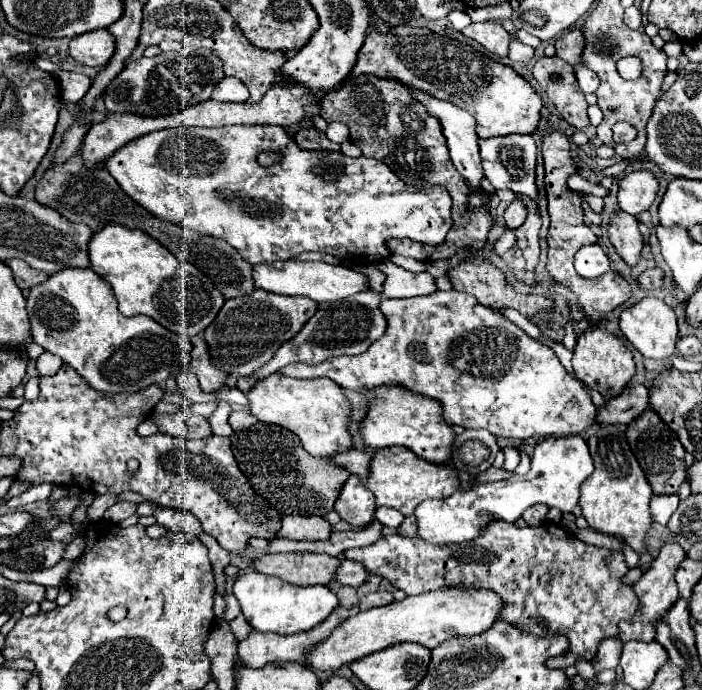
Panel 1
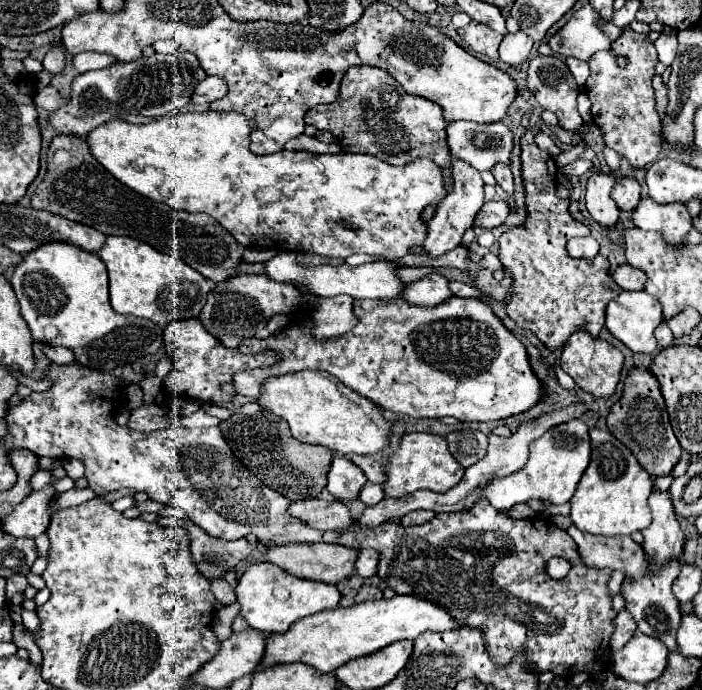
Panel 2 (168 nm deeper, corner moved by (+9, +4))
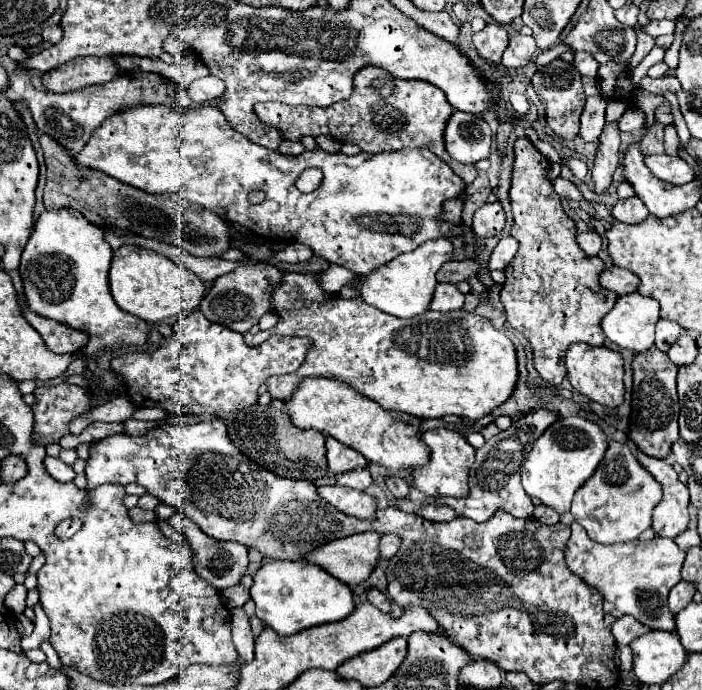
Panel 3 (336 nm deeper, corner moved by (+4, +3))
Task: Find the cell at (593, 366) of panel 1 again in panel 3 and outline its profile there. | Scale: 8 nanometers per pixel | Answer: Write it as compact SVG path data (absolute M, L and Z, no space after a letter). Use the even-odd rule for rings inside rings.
M575 343L567 349L565 353L565 367L567 367L567 377L571 385L587 395L589 399L607 405L607 407L617 407L623 403L623 357L617 351L611 351L607 347L591 347L587 343Z

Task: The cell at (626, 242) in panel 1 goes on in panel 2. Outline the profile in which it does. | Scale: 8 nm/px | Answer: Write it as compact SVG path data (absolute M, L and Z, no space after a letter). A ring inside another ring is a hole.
M594 172L586 182L586 208L602 228L610 228L618 222L620 210L610 196L614 182L616 178L610 172Z

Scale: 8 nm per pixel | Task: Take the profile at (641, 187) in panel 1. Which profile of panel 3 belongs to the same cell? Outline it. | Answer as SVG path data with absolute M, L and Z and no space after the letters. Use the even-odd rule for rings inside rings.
M637 195L619 199L617 205L613 207L613 217L621 223L641 223L647 219L647 215L649 215L649 211Z

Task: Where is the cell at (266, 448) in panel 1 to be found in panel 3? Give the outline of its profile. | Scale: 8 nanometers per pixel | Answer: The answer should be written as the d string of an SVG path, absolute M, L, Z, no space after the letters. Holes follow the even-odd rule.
M251 405L231 419L225 417L225 427L229 433L229 439L233 445L247 455L251 461L259 463L265 469L271 469L275 475L287 477L287 479L305 479L315 483L317 479L323 479L327 473L327 449L325 449L325 437L319 435L319 431L299 431L289 415L273 405L261 407Z

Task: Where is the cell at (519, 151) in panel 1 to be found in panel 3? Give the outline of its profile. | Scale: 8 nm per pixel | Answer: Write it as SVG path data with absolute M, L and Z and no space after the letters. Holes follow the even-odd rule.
M455 111L445 129L445 145L449 155L465 165L475 165L491 155L493 133L485 119Z

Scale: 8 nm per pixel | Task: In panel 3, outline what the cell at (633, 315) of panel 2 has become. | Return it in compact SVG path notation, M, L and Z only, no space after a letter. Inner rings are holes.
M631 293L617 299L615 307L603 317L601 329L605 337L619 347L643 353L653 347L657 321L659 301Z

